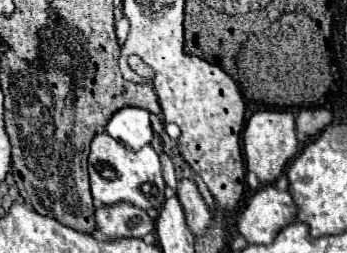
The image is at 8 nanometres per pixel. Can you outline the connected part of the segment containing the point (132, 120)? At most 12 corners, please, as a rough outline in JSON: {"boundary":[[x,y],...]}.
{"boundary":[[139,107],[117,111],[107,133],[133,151],[149,145],[149,113]]}

